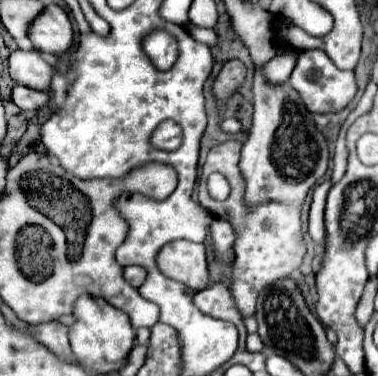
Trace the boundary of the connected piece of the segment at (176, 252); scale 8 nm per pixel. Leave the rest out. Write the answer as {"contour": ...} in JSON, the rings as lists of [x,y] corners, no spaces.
{"contour":[[[177,240],[165,244],[157,256],[157,264],[165,276],[187,284],[195,292],[203,290],[209,282],[207,250],[203,242]]]}

